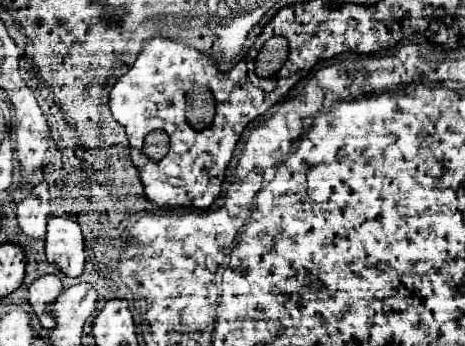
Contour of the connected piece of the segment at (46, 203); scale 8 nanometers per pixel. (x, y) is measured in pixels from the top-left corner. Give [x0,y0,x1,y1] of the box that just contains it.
[18,181,50,237]

